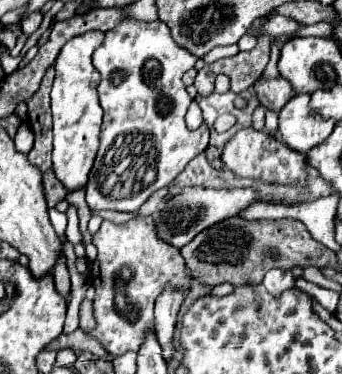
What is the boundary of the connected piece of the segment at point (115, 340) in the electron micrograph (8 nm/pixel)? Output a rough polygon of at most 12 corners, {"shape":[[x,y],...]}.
{"shape":[[152,217],[102,221],[90,265],[106,353],[138,351],[154,297],[190,289]]}

